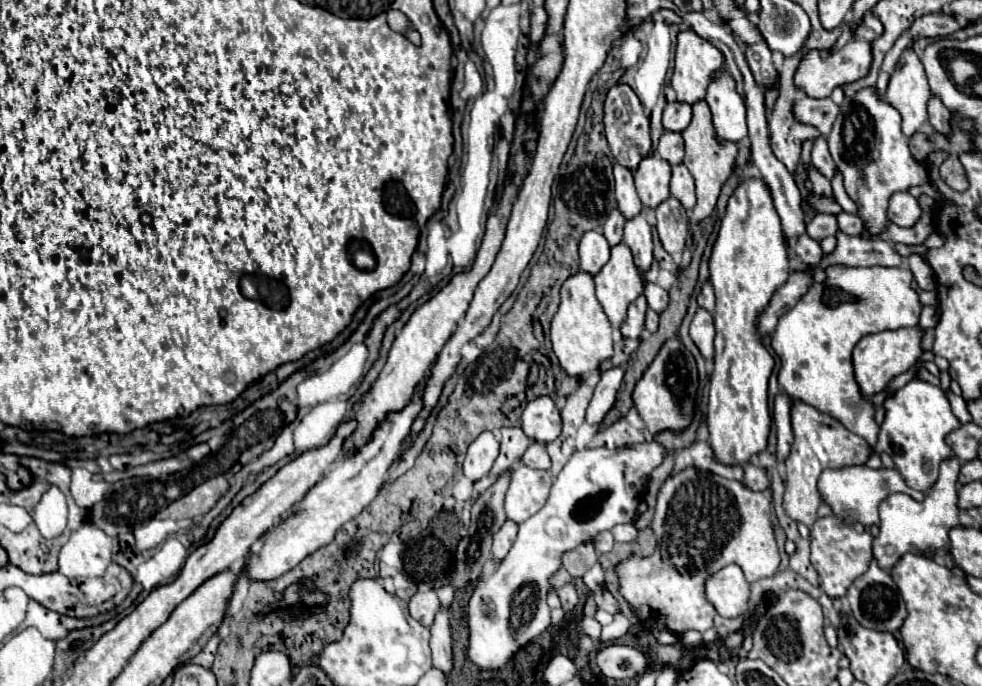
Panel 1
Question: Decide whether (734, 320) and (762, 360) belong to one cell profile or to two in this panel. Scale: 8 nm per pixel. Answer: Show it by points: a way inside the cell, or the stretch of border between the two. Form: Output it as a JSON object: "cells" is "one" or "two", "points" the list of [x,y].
{"cells":"one","points":[[753,338]]}

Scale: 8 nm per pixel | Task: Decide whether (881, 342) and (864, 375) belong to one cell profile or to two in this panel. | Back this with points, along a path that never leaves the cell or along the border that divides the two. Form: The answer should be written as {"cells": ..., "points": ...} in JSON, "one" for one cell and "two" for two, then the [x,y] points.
{"cells":"one","points":[[871,360]]}

